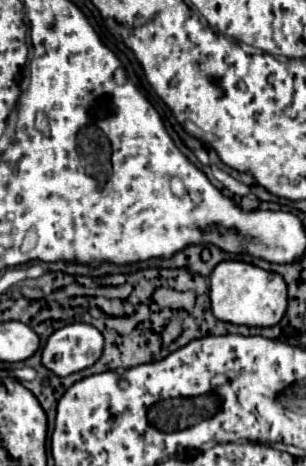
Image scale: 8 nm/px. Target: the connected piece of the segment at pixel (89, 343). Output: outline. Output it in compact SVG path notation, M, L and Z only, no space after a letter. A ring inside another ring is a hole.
M71 323L47 339L41 361L57 377L67 377L91 367L101 357L103 345L105 339L99 329L87 323Z

